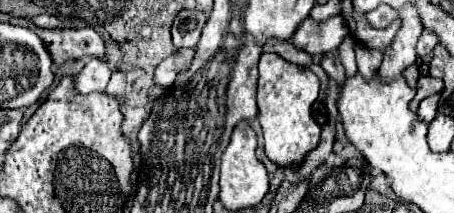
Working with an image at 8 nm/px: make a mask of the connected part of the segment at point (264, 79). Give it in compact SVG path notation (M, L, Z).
M263 53L259 61L259 123L263 129L263 149L277 167L303 163L321 141L321 125L313 117L313 103L319 97L319 79L309 69L283 59L277 53Z

